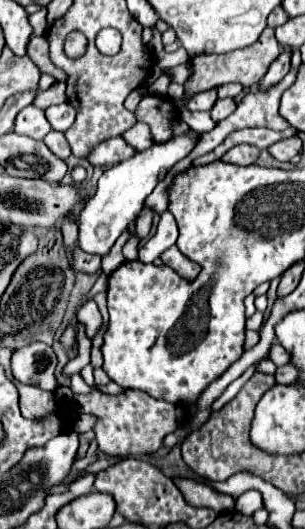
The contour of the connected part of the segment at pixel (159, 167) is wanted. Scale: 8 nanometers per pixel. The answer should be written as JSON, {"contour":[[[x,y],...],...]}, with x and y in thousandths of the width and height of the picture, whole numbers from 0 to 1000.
{"contour":[[[646,250],[567,257],[561,265],[534,272],[502,272],[495,280],[449,287],[436,299],[344,321],[338,333],[325,336],[318,363],[298,374],[285,374],[256,408],[252,465],[292,480],[328,484],[351,480],[370,457],[390,450],[390,442],[400,442],[410,431],[449,412],[475,374],[495,367],[515,344],[534,340],[548,321],[633,280],[639,261],[646,261]]]}

